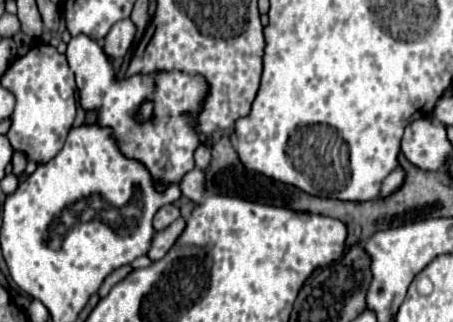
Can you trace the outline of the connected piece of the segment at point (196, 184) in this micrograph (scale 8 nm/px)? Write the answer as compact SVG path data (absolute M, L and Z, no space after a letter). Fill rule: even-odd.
M193 168L191 172L187 172L183 182L179 184L179 188L181 188L185 198L189 198L193 202L201 202L203 194L205 194L205 174L203 174L203 170Z

